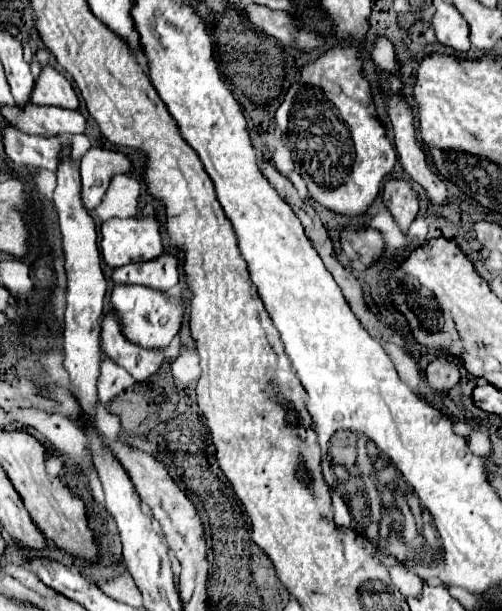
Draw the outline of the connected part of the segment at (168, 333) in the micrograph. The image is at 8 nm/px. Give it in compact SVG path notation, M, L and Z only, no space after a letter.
M115 285L111 293L111 305L117 313L123 335L141 347L167 347L183 323L183 297L175 293L157 293L157 289L145 289L143 285Z

